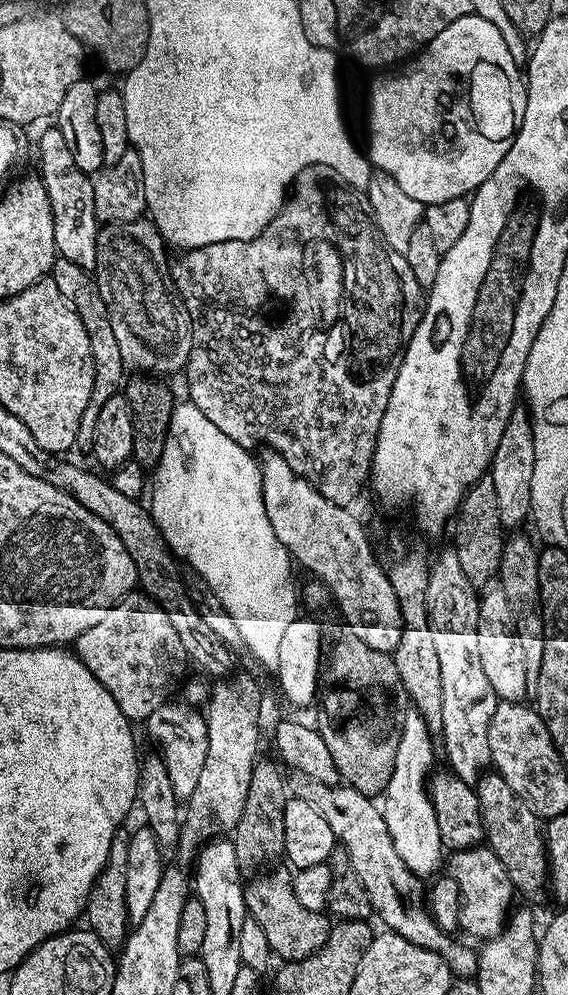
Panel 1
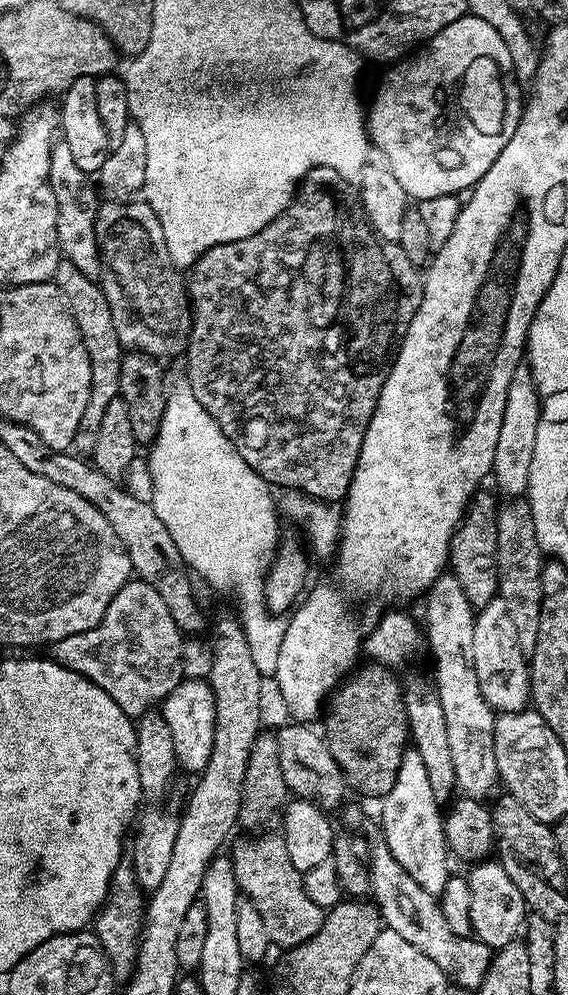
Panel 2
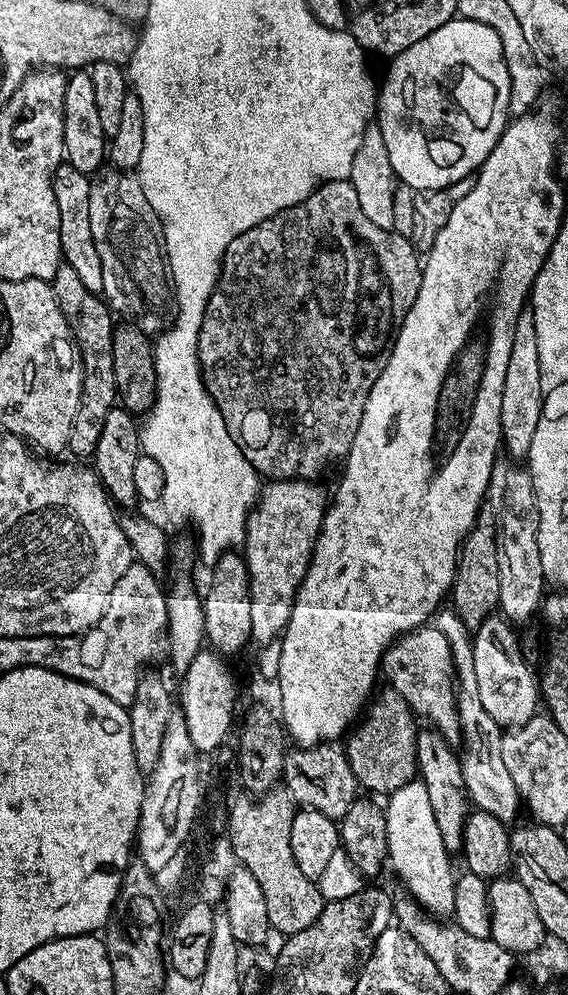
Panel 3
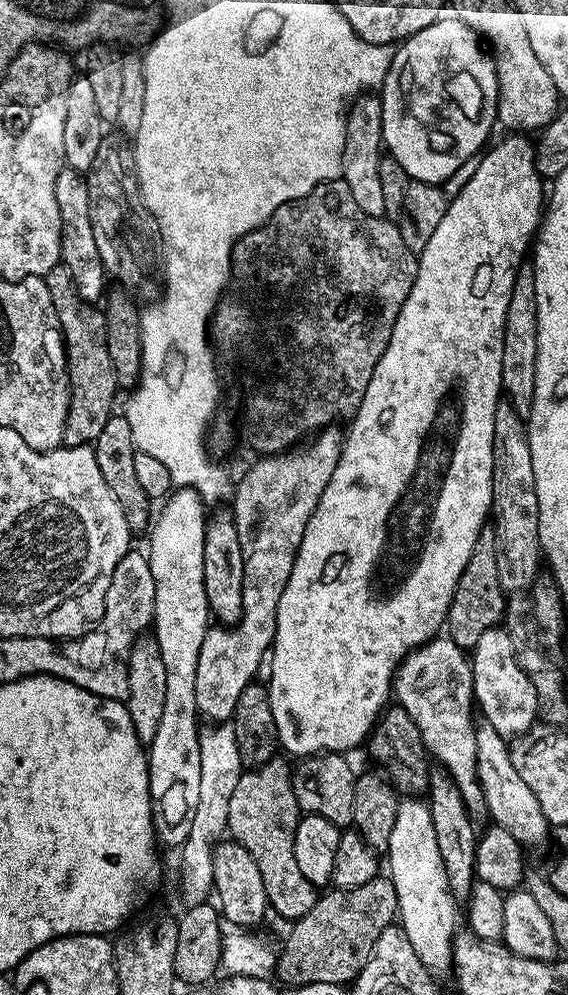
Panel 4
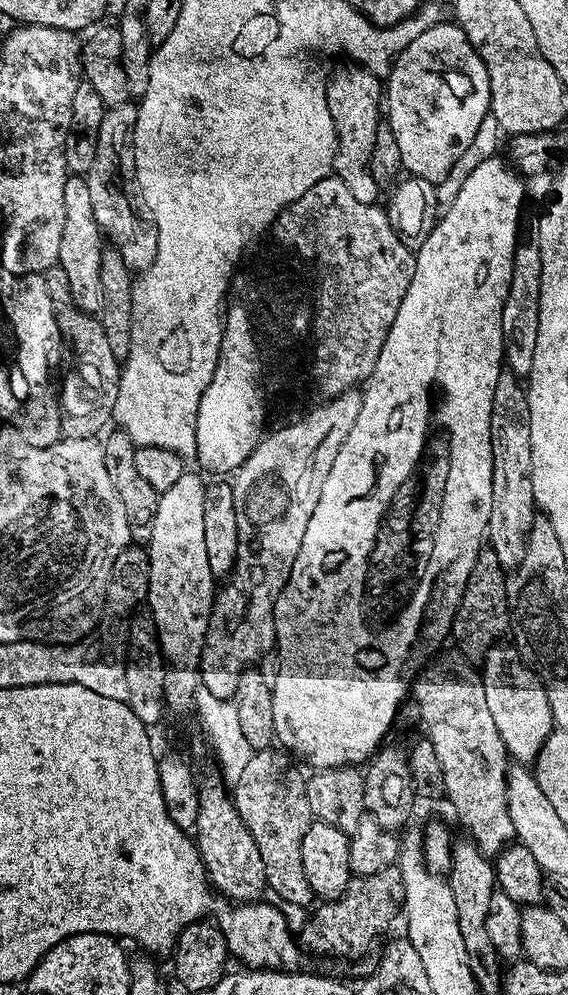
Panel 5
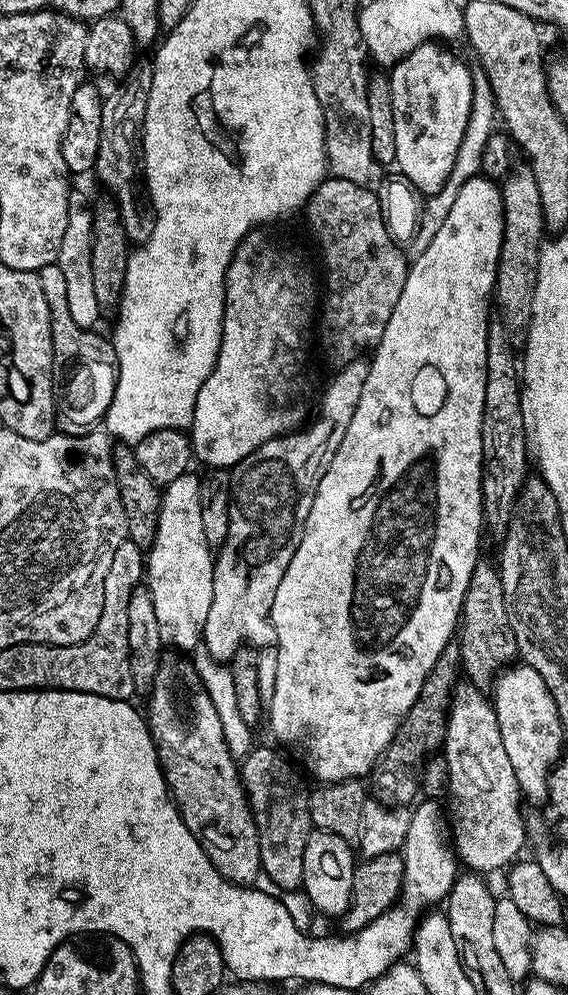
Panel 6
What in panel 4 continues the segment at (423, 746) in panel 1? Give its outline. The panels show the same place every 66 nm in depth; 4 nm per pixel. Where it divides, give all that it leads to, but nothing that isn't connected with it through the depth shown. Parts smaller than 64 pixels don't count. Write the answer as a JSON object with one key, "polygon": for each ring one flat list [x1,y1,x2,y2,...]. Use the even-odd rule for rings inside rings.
{"polygon":[[404,798,396,804,396,817,394,818,394,828,391,831,389,848,386,853,386,872,390,877,394,890,398,894,398,924,403,928,406,938,410,938,410,946,414,946,414,954,418,954,418,958,422,962,422,966,426,966,426,970,434,978,441,978,453,971,452,966,452,941,456,938,458,931,458,925,456,925,456,908,458,908,458,902,452,896,452,891,448,885,448,879,446,878,446,870,442,866,442,854,438,854,438,838,434,834,434,818,430,818,430,810,427,803,420,798]]}

